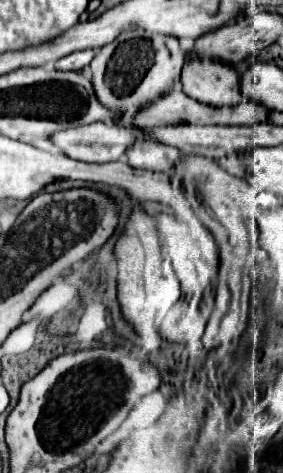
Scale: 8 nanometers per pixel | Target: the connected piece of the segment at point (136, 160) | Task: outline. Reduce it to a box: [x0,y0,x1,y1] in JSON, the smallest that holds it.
[128,137,180,171]

